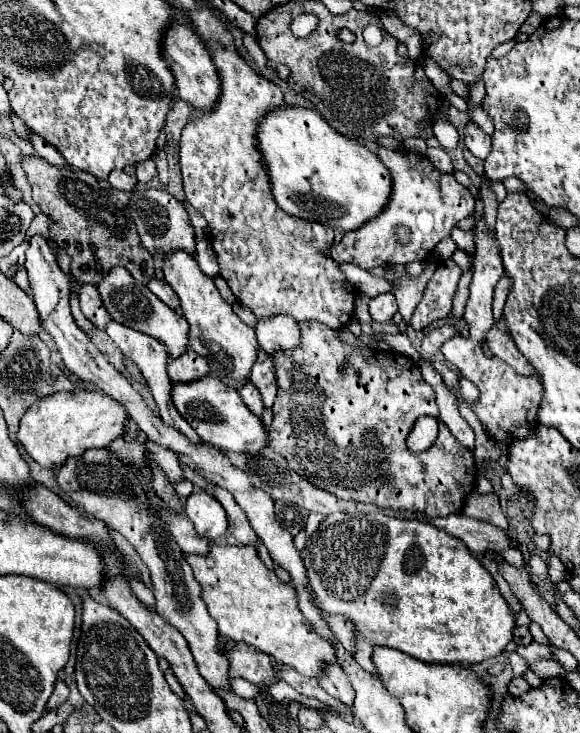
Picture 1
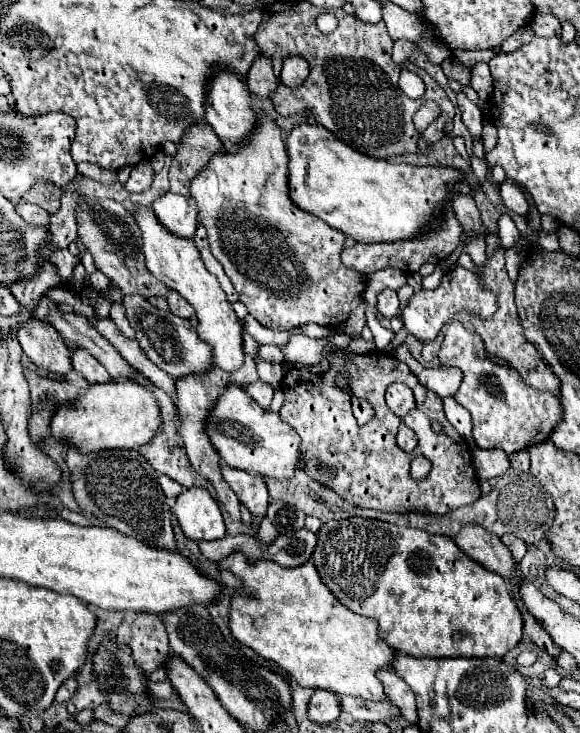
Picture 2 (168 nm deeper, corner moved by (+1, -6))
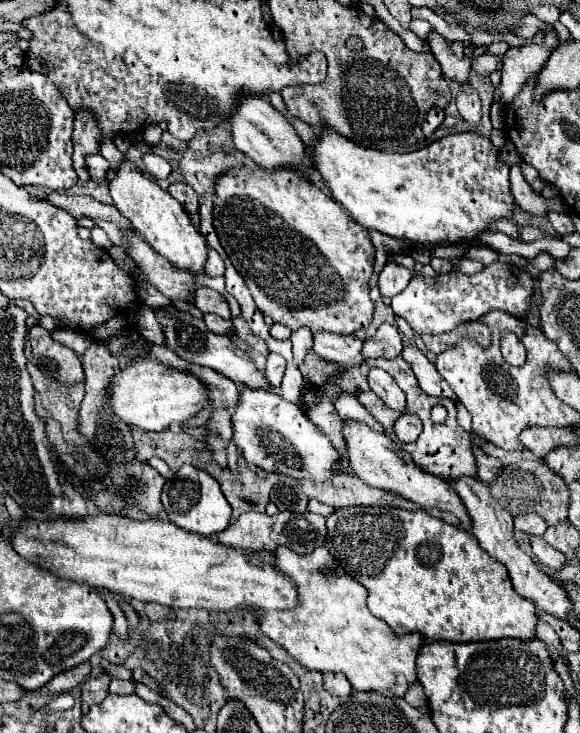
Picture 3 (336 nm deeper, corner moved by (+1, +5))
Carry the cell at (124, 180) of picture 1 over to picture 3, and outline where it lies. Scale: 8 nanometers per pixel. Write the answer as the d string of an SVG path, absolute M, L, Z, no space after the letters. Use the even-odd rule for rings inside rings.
M145 154L143 164L145 164L145 170L151 178L167 178L171 172L171 166L167 164L167 160L157 154Z

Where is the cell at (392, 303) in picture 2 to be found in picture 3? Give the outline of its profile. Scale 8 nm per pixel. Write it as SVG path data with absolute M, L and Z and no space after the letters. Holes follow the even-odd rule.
M387 262L379 274L379 290L381 290L381 296L387 296L387 298L393 298L395 294L403 292L405 286L409 284L411 280L411 272L395 262Z

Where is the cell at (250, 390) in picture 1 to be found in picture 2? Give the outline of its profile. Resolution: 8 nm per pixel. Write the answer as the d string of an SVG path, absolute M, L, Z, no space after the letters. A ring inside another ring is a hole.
M259 379L257 383L247 385L245 391L247 391L261 407L265 407L265 409L271 405L271 399L273 399L273 393L275 393L275 389L273 389L269 383L261 381L261 379Z

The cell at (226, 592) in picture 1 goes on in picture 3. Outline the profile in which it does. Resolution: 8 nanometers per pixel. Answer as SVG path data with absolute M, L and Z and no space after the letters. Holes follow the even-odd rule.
M279 546L275 552L275 568L289 576L295 582L299 604L291 610L257 610L257 624L265 636L269 636L275 644L285 648L303 668L317 672L341 672L349 680L349 684L359 690L375 690L375 692L391 692L395 696L403 696L417 680L415 676L415 658L417 650L423 644L423 638L417 634L397 636L383 620L375 618L365 604L365 588L351 580L333 560L325 546L313 550L311 554L295 554L285 546Z

